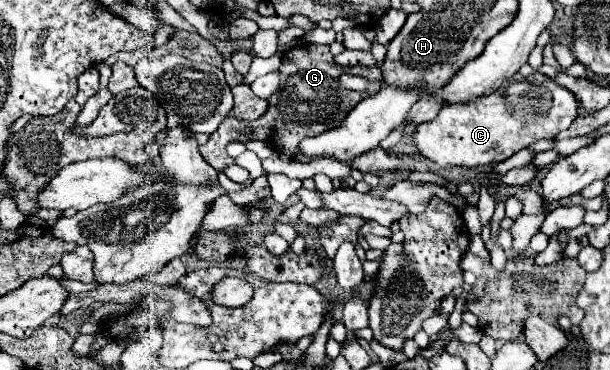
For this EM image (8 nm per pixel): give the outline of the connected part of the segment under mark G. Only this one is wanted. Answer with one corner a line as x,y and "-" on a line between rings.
298,45
294,49
288,49
282,55
282,67
280,67
280,89
268,99
270,107
268,111
252,121
252,123
244,123
238,121
236,117
226,117
220,127
210,135
206,145
200,145
200,155
204,157
206,163
210,163
216,171
224,171
224,167
232,165
234,159
228,157
226,153
226,145
230,141
240,141
246,143
250,139
260,139
260,141
268,141
272,143
272,147
280,153
288,153
290,159
294,159
296,155
300,155
298,145
304,137
314,137
320,135
324,131
328,131
334,123
334,127
338,127
344,117
366,97
374,95
380,87
382,87
382,79
378,75
378,79
370,79
370,85
366,91
350,91
344,89
338,83
338,77
342,73
380,73
380,67
352,67
352,71
340,67
334,63
334,57
330,53
328,45

